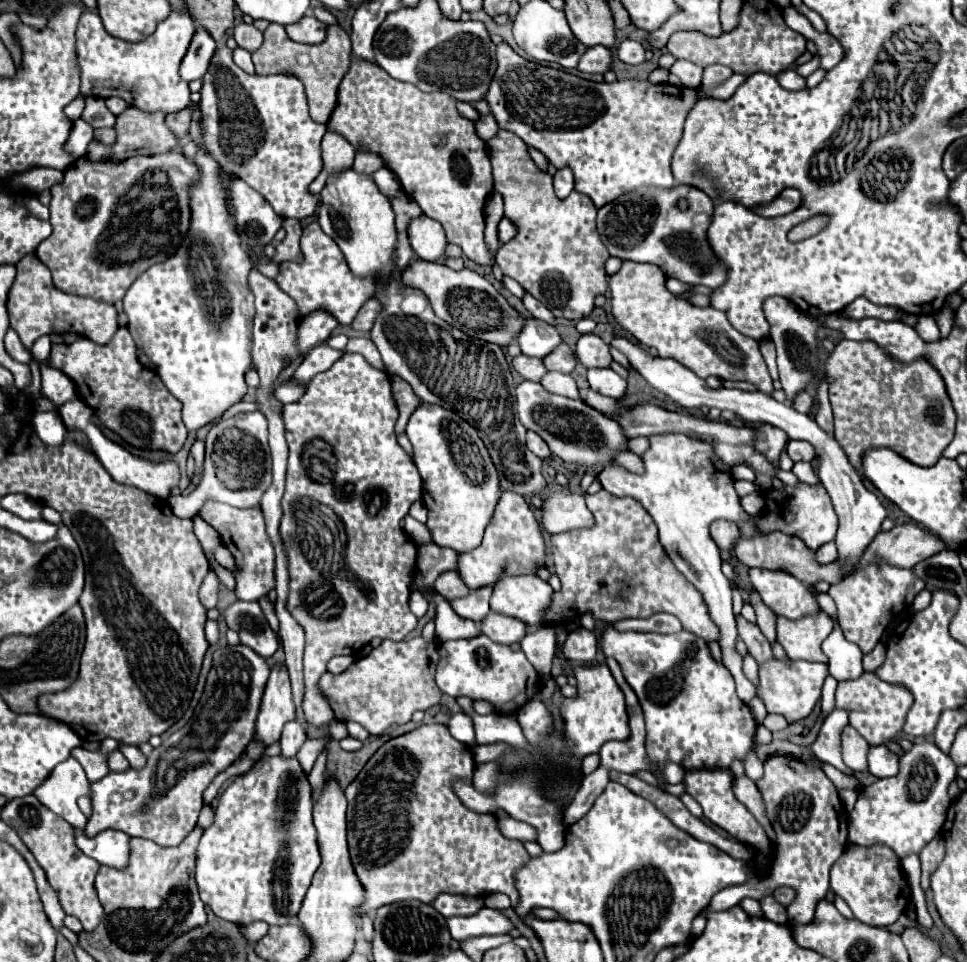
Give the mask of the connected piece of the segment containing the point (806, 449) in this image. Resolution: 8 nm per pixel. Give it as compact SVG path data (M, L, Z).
M791 440L787 446L787 454L793 462L801 462L801 460L811 462L815 458L815 450L805 440Z

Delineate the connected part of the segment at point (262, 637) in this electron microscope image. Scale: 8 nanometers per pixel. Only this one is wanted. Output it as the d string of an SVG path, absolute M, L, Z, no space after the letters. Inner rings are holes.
M233 602L223 612L229 628L239 628L239 638L245 646L253 648L259 656L269 658L279 648L277 636L273 634L261 606L257 602Z

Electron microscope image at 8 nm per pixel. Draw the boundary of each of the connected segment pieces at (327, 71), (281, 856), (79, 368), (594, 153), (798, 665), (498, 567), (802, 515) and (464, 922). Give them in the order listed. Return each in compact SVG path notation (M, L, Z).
M269 24L267 30L263 32L263 36L265 36L265 40L263 40L261 48L253 52L255 74L279 74L283 70L293 72L305 84L311 118L319 124L327 124L327 120L331 118L331 112L335 110L335 104L337 104L339 84L341 84L343 76L349 72L349 64L351 64L351 40L349 40L347 32L339 24L333 24L327 28L327 40L319 46L293 42L285 34L285 28L279 24Z
M283 756L261 758L261 760L255 762L255 766L247 774L237 776L229 784L229 788L223 792L223 796L219 798L219 804L215 808L215 820L205 830L205 834L201 836L197 852L195 852L195 882L197 882L199 896L201 896L203 904L207 904L215 912L215 916L219 916L223 920L229 920L229 922L235 922L235 924L251 924L255 920L263 920L267 924L277 924L277 926L295 924L297 922L297 912L299 912L299 908L303 904L303 898L305 898L307 888L309 888L309 884L313 880L313 874L317 872L317 868L321 864L319 848L317 848L317 832L315 832L313 818L311 818L311 808L313 808L313 804L311 804L311 786L309 786L307 776L301 770L297 758L283 758Z
M119 328L105 346L97 346L87 338L71 344L55 344L49 366L65 372L73 380L77 396L93 410L101 424L121 436L129 446L167 454L177 454L183 448L187 428L181 420L181 402L163 388L157 372L135 358L135 342L127 328Z
M505 42L497 45L496 57L497 74L495 80L491 80L491 88L487 90L485 100L499 128L515 132L529 148L535 148L541 154L545 154L549 164L553 164L557 170L571 168L575 176L575 190L587 194L597 208L645 184L673 188L673 184L677 182L671 176L671 158L681 140L683 122L691 112L691 108L703 98L727 100L735 94L737 86L743 84L743 80L747 80L747 74L733 74L731 78L727 78L725 82L721 82L711 90L693 90L673 84L651 84L649 80L633 80L633 78L615 80L607 84L607 82L589 82L563 70L529 62L519 54L515 54L511 46Z
M771 658L767 664L759 666L759 686L757 686L757 696L763 700L765 708L769 714L779 714L783 716L789 724L795 724L799 720L805 720L815 704L821 698L821 688L827 676L827 666L817 664L817 662L799 662L799 660L777 660Z
M501 492L501 500L499 500L499 504L495 508L493 522L485 530L485 538L483 538L481 546L471 550L471 552L459 554L457 574L467 584L467 588L481 588L485 584L495 584L503 576L535 574L537 566L543 566L543 558L545 558L545 544L543 544L543 536L541 536L541 526L539 526L539 522L533 516L531 506L525 502L523 496L515 496L515 492Z
M799 482L795 488L785 486L781 498L765 498L765 510L755 516L755 524L763 528L763 534L779 530L783 534L797 536L807 544L811 552L817 552L823 544L835 540L837 532L837 516L831 508L831 498L827 496L827 490L821 484L809 486L803 482Z
M483 908L471 916L447 918L447 928L455 940L465 940L487 934L507 934L509 930L513 930L513 924L499 910Z

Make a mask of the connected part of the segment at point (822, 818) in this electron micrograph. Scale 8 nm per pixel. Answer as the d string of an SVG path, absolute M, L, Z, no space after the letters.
M769 756L765 760L765 774L757 780L757 788L763 796L767 818L775 828L777 858L767 878L753 878L747 884L737 884L717 892L711 904L703 910L703 916L717 910L729 910L743 898L761 900L777 888L789 886L795 890L795 900L787 906L791 924L809 924L815 916L819 900L830 890L831 866L843 854L847 846L847 814L837 796L835 784L823 774L821 768L805 766L793 756Z

